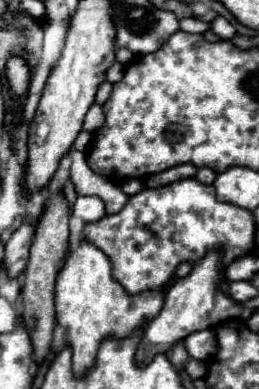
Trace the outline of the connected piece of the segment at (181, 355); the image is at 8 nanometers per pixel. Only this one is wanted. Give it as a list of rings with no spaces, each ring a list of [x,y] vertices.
[[[183,342],[175,344],[175,348],[171,348],[167,356],[169,356],[169,360],[173,362],[173,366],[179,368],[179,370],[185,366],[185,362],[187,362],[187,358],[189,358],[189,356],[187,356],[187,350],[183,348]]]

